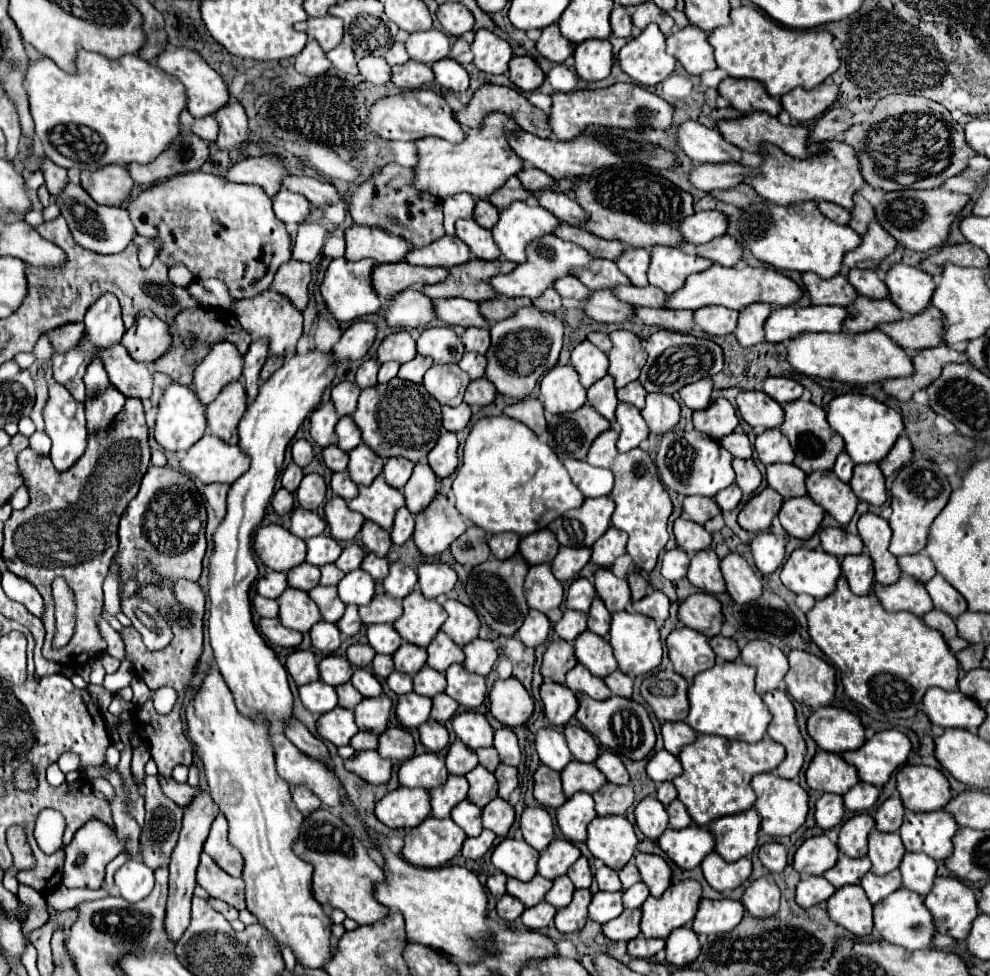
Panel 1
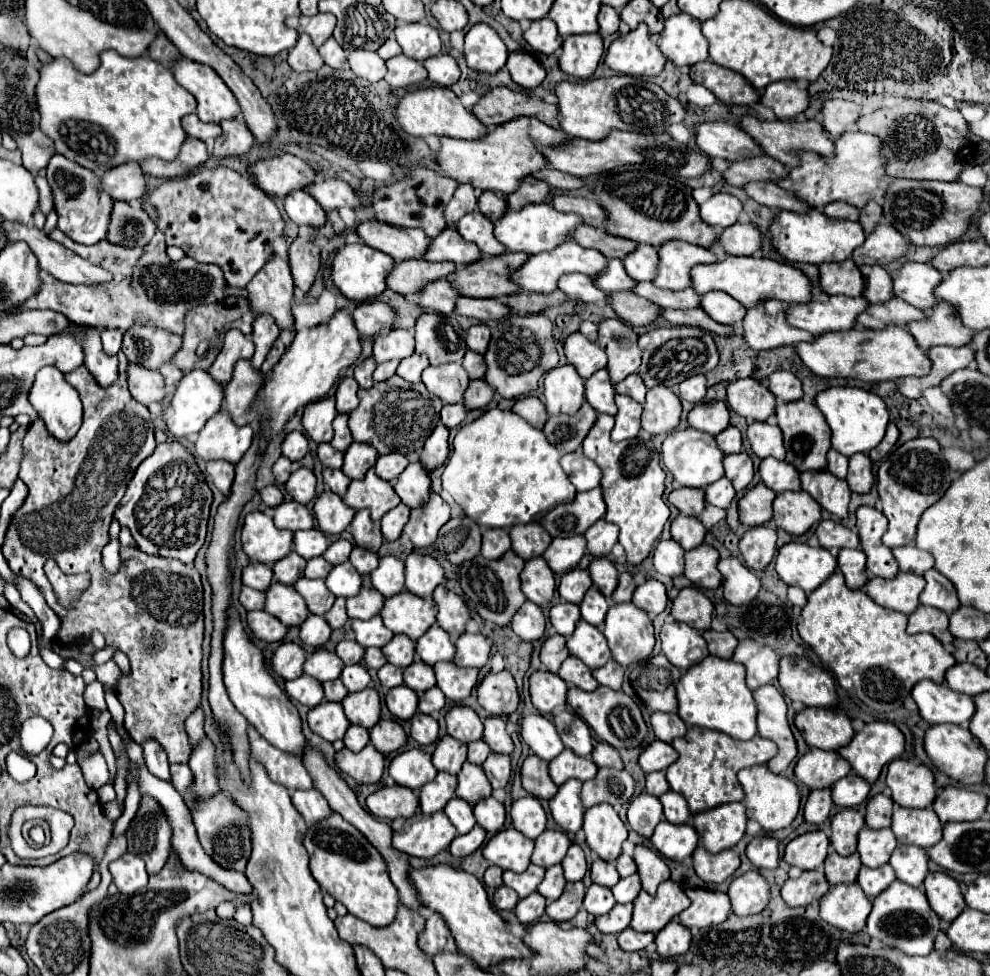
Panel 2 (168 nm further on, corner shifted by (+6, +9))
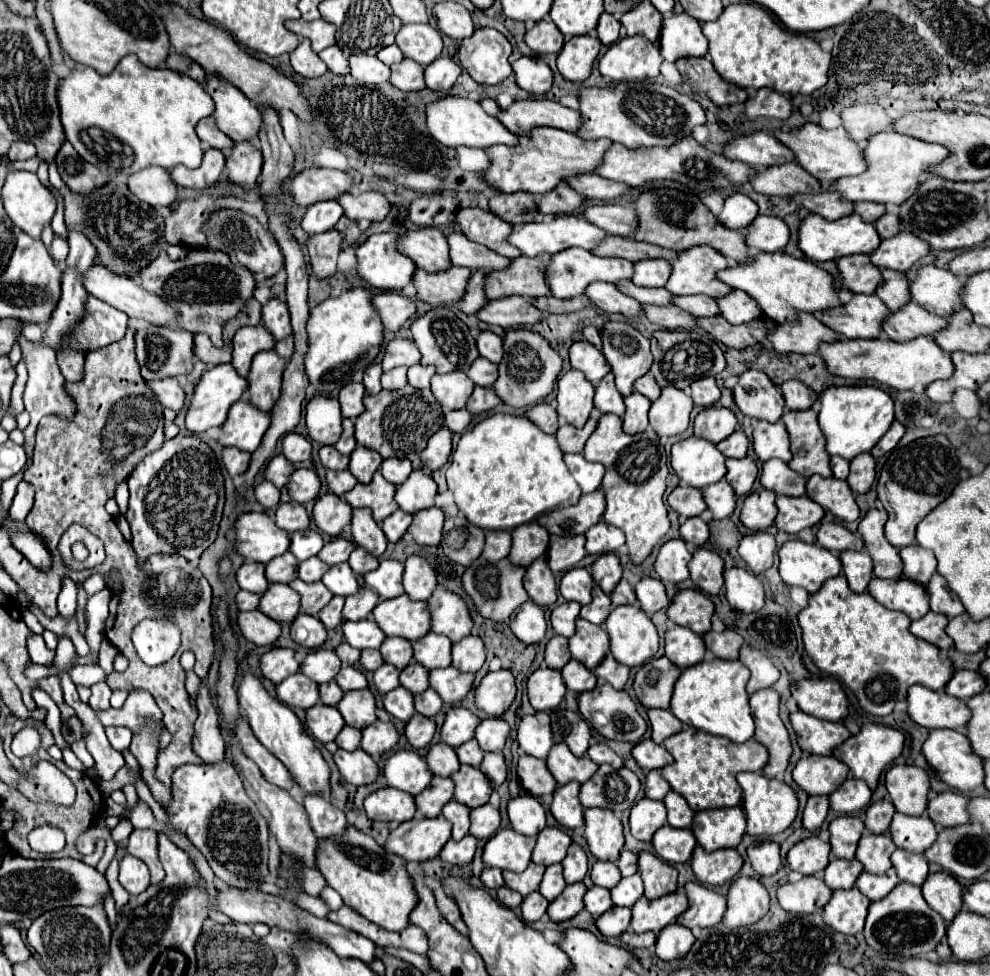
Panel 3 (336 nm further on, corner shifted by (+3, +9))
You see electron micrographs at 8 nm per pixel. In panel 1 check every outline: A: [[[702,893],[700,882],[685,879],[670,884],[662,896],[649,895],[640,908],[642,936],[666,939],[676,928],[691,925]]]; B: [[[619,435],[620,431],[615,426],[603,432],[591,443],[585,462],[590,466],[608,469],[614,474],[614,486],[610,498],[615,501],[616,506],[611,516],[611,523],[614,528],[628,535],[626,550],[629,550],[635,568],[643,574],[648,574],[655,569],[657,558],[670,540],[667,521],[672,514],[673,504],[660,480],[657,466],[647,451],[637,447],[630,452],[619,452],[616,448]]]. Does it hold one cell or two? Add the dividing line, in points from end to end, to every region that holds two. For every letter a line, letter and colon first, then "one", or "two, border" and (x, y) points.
A: one
B: one

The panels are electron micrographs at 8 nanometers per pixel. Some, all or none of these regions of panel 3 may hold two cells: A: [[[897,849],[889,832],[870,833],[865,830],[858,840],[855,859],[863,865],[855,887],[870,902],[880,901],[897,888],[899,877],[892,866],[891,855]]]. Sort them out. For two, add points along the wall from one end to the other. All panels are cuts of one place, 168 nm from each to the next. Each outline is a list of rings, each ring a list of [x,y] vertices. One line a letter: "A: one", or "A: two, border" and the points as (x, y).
A: two, border (892, 868), (880, 874), (863, 872)

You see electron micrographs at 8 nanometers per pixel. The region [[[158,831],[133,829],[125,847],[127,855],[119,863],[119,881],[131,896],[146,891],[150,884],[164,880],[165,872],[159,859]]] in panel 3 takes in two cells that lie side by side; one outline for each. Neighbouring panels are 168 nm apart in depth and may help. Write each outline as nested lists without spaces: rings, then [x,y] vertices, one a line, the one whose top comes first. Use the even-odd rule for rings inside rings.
[[[133,829],[128,844],[127,854],[144,861],[151,873],[151,884],[158,884],[164,880],[165,872],[159,859],[158,831],[154,829]]]
[[[127,854],[119,863],[119,881],[131,896],[146,891],[151,884],[149,867],[142,860]]]

